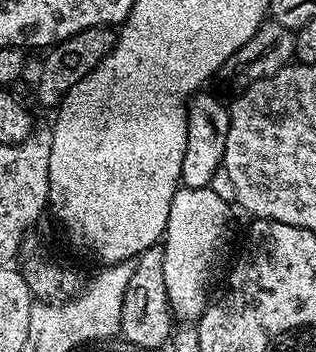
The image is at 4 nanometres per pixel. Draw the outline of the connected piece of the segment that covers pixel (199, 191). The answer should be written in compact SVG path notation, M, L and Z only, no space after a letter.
M178 186L173 194L163 236L163 274L167 285L170 312L181 321L196 321L210 302L209 266L217 255L217 246L229 223L229 207L212 186Z

